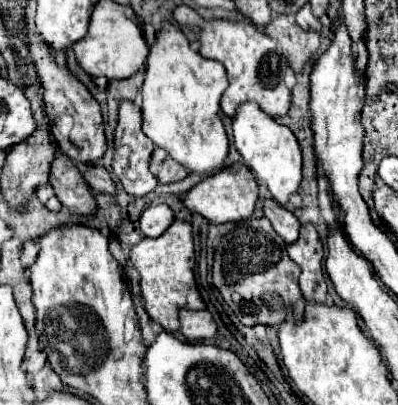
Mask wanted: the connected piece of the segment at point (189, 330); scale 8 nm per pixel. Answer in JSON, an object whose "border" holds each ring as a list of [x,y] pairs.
{"border":[[[182,310],[180,332],[188,342],[210,340],[216,334],[216,322],[208,310]]]}

